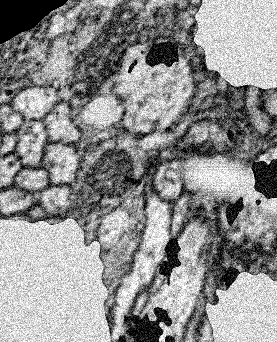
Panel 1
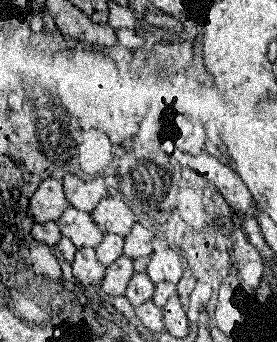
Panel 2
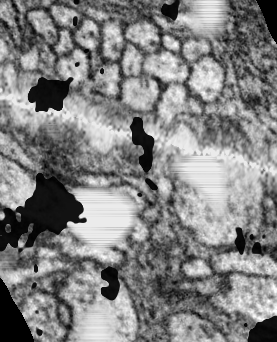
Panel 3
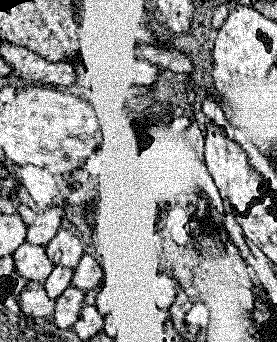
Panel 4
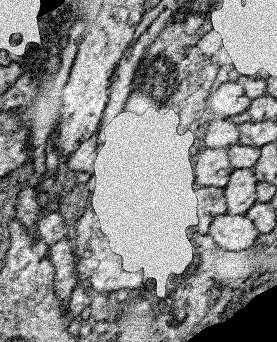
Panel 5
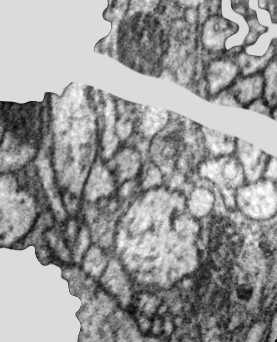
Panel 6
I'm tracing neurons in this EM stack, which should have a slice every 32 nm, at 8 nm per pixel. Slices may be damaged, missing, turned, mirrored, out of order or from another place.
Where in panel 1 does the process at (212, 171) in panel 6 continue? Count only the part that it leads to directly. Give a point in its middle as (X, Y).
(58, 124)

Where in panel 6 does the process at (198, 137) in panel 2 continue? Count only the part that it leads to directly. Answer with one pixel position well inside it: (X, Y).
(125, 161)

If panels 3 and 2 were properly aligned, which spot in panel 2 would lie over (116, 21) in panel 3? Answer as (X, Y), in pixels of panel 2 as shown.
(108, 290)

